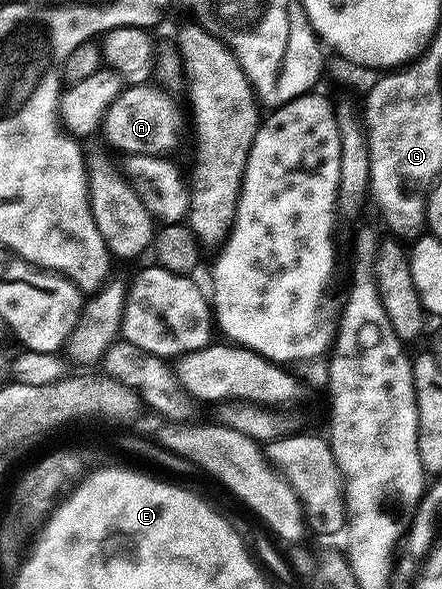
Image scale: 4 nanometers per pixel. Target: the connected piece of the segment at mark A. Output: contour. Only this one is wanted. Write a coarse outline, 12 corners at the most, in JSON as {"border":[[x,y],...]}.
{"border":[[128,85],[102,132],[128,155],[168,157],[180,111],[160,87]]}

